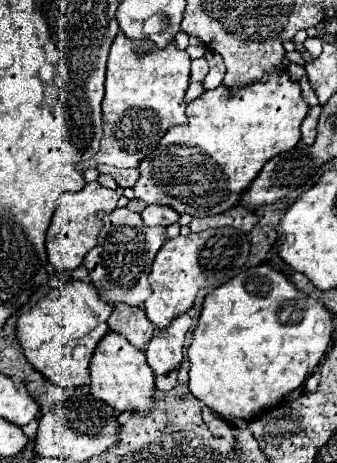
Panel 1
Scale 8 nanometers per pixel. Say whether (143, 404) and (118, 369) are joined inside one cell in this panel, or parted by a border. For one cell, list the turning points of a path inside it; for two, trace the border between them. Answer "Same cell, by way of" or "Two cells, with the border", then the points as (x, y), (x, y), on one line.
Same cell, by way of (126, 387)

